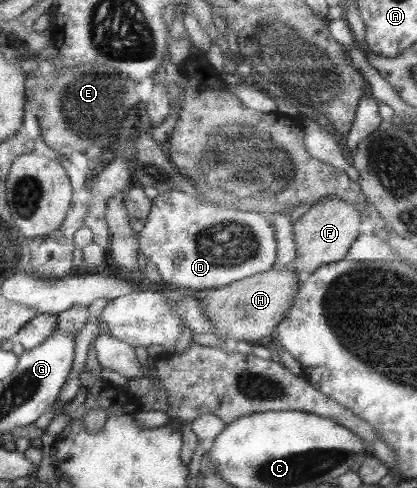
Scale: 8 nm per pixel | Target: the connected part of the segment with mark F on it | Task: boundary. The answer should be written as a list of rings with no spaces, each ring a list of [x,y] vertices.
[[[330,195],[297,213],[295,223],[291,225],[291,232],[297,252],[292,265],[298,280],[304,280],[321,265],[328,265],[345,258],[349,245],[355,241],[359,233],[359,225],[363,219],[363,215],[360,215],[353,205]]]

